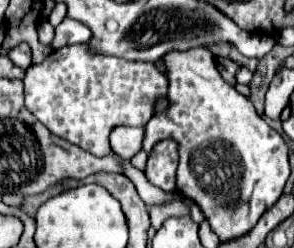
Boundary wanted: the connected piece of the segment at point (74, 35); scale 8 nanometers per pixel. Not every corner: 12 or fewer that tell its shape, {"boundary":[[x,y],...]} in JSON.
{"boundary":[[65,16],[55,28],[51,46],[87,42],[92,33],[79,20]]}

